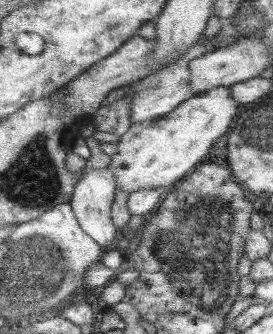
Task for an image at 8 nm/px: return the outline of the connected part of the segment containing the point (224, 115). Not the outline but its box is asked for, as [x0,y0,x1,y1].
[108,88,242,193]

